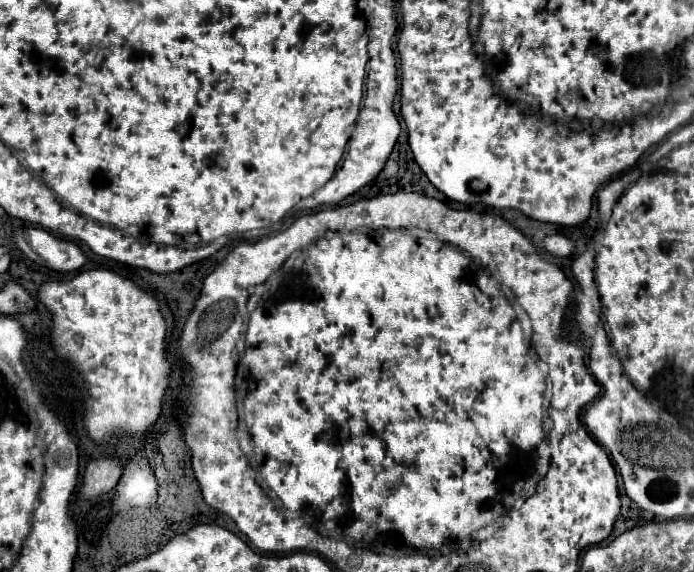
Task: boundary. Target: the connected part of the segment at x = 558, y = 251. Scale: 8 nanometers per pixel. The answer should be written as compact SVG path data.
M558 233L556 235L548 235L542 245L554 257L568 257L574 251L574 243L568 237L558 235Z

